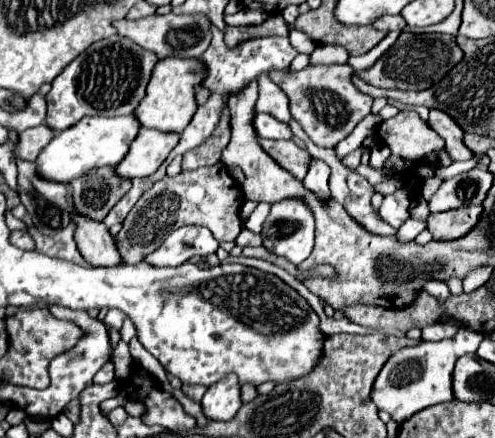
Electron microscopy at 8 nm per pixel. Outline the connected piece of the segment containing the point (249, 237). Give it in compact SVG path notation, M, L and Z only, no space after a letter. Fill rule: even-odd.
M243 229L243 231L239 233L239 237L237 237L237 245L243 245L243 247L245 247L245 245L261 247L261 245L263 245L263 239L261 239L261 235L255 235L255 233Z

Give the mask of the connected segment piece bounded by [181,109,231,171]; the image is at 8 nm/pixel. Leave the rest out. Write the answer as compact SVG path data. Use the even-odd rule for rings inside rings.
M223 109L223 121L219 121L219 129L215 129L215 133L199 147L187 151L183 155L183 171L193 171L205 165L215 165L221 159L221 151L227 147L229 143L229 135L231 135L231 125L229 125L229 113L227 109Z

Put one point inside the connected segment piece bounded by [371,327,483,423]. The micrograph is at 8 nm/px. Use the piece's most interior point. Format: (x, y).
(414, 378)

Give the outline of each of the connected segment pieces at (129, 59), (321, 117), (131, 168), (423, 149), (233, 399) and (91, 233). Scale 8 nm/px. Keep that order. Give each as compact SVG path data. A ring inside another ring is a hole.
M107 37L91 45L75 61L71 61L59 77L53 79L53 89L47 93L47 119L45 123L53 131L63 131L75 125L85 115L129 115L137 109L139 101L145 97L147 81L159 59L155 53L135 45L127 37Z
M309 65L301 71L281 69L269 73L273 83L287 93L291 117L301 123L311 141L321 147L335 147L337 141L345 139L353 127L371 113L373 97L361 93L353 85L351 75L351 65Z
M141 129L139 137L131 143L127 157L117 167L119 177L137 179L155 173L177 143L179 143L179 133Z
M399 111L393 119L383 121L377 137L391 147L393 155L411 161L425 161L425 155L445 147L443 139L415 111Z
M235 375L223 377L223 381L211 385L201 401L205 417L211 421L229 421L231 417L235 417L235 413L243 405L239 393L241 385Z
M75 213L73 219L77 223L75 229L77 247L93 267L111 267L123 263L115 239L111 237L109 229L103 223L91 221L87 217L79 217Z

